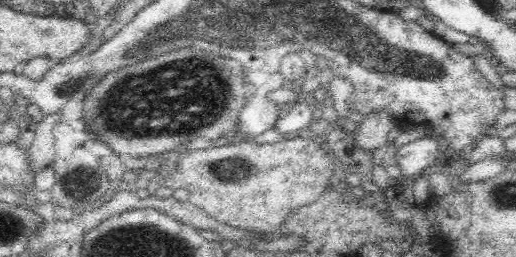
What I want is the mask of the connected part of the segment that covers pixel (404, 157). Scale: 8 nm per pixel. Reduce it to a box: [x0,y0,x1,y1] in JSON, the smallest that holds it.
[396,138,440,177]

